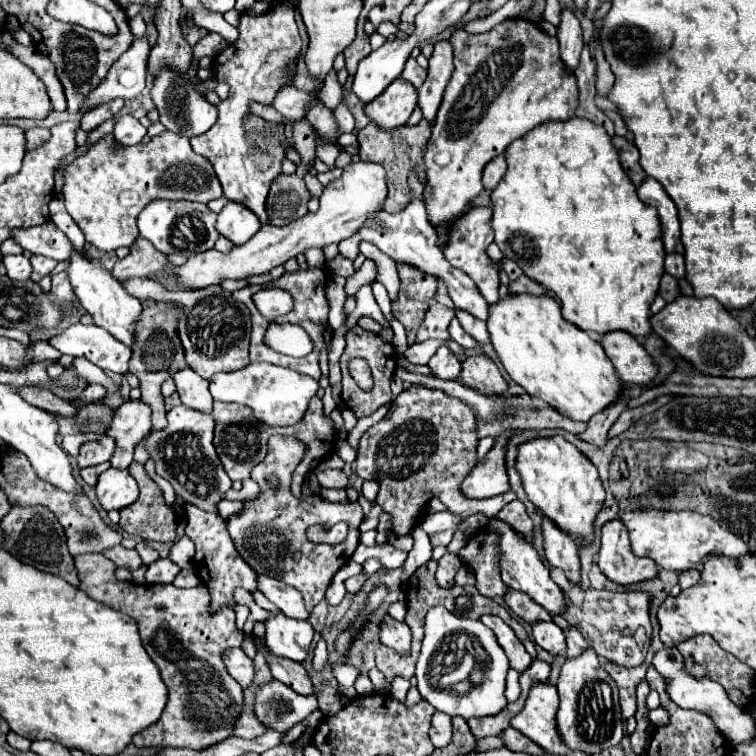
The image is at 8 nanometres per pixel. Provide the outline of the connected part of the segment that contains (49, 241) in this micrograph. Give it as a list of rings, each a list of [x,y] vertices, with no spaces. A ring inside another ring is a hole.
[[[51,220],[35,228],[13,232],[13,240],[19,242],[27,252],[41,254],[57,262],[65,262],[67,256],[71,256],[71,248],[73,248],[65,232],[59,230]]]

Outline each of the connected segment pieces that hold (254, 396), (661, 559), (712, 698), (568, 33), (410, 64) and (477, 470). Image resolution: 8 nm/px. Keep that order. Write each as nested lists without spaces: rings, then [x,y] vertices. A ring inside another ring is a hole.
[[[251,362],[249,366],[229,372],[229,374],[215,374],[209,380],[209,392],[213,400],[219,402],[237,402],[245,404],[253,410],[255,418],[269,426],[293,426],[297,424],[309,406],[309,400],[315,396],[319,382],[311,376],[303,376],[295,370],[275,366],[275,364],[261,364]]]
[[[633,510],[621,512],[621,522],[629,528],[631,548],[635,556],[647,556],[657,562],[661,570],[701,570],[707,556],[729,556],[739,558],[749,554],[747,544],[739,540],[733,532],[721,528],[717,520],[711,516],[695,514],[695,512],[663,512],[663,510]]]
[[[661,648],[655,658],[653,658],[653,666],[655,670],[663,676],[665,684],[667,684],[667,694],[669,698],[679,706],[679,708],[685,708],[685,710],[697,710],[697,712],[703,712],[707,716],[711,716],[711,720],[715,722],[715,726],[719,728],[719,732],[723,732],[723,738],[735,746],[735,744],[741,744],[741,742],[749,742],[753,740],[753,732],[755,732],[755,720],[743,710],[739,708],[737,704],[733,704],[727,696],[727,692],[713,680],[709,678],[693,678],[687,670],[685,670],[685,664],[683,664],[683,656],[677,648]]]
[[[571,10],[561,12],[561,24],[557,30],[557,38],[561,44],[561,60],[565,64],[565,70],[573,74],[575,68],[579,66],[579,54],[583,48],[583,32]]]
[[[409,58],[407,64],[405,64],[405,70],[403,70],[401,78],[407,80],[407,82],[411,82],[415,88],[419,88],[423,84],[423,80],[427,78],[427,70],[421,68],[421,66],[417,66],[417,62],[413,58]]]
[[[503,432],[495,446],[487,452],[485,458],[481,458],[475,468],[469,472],[469,476],[463,480],[463,494],[473,500],[491,498],[509,492],[509,476],[505,474],[505,450],[507,442],[515,432]]]

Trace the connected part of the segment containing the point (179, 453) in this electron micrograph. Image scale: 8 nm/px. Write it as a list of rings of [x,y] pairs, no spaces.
[[[175,406],[167,412],[167,428],[163,432],[151,432],[143,440],[145,448],[149,450],[151,458],[155,460],[157,474],[171,482],[175,492],[189,504],[215,512],[223,494],[231,488],[231,480],[225,474],[219,456],[213,446],[213,428],[215,420],[213,414],[195,412],[187,406]]]

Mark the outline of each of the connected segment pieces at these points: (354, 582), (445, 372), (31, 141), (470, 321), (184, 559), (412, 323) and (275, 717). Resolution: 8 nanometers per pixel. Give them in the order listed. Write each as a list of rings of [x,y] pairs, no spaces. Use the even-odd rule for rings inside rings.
[[[363,572],[363,574],[357,574],[357,576],[349,578],[349,580],[347,580],[347,584],[345,584],[345,586],[347,586],[347,590],[349,590],[351,594],[357,594],[357,592],[359,592],[359,588],[363,586],[363,582],[367,582],[367,580],[369,580],[369,576],[371,576],[371,574]]]
[[[447,344],[439,346],[433,358],[429,360],[429,368],[435,372],[437,378],[441,380],[455,380],[457,374],[461,372],[461,362],[459,358],[447,348]]]
[[[31,128],[25,132],[25,150],[31,148],[39,148],[41,144],[45,144],[49,140],[51,132],[47,128]]]
[[[457,310],[457,320],[465,328],[465,332],[471,334],[479,344],[489,344],[491,342],[489,332],[487,332],[487,324],[483,320],[473,318],[473,316],[469,316],[469,312],[461,312],[461,310]]]
[[[187,536],[179,538],[179,540],[173,544],[171,554],[169,554],[169,558],[171,558],[179,568],[189,568],[191,562],[193,562],[193,556],[195,556],[195,546],[193,546],[193,542],[191,542]]]
[[[397,264],[397,272],[401,278],[401,288],[391,308],[393,308],[393,316],[405,326],[407,342],[411,346],[415,344],[415,334],[419,324],[423,322],[429,302],[435,296],[437,278],[419,272],[419,268],[411,268],[409,264]]]
[[[277,680],[259,686],[255,692],[255,716],[267,730],[287,732],[317,706],[315,696],[301,696]]]

